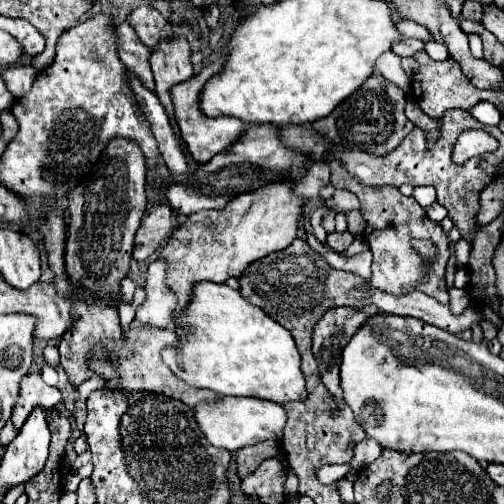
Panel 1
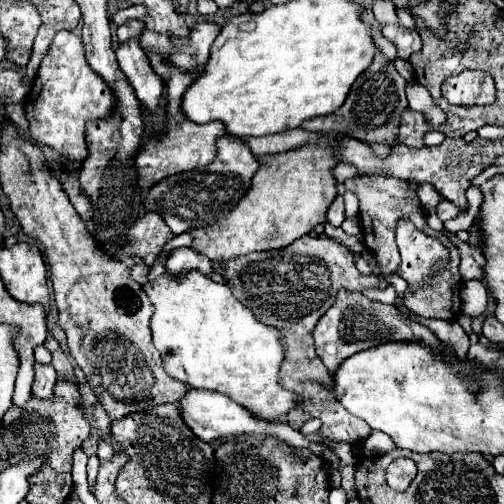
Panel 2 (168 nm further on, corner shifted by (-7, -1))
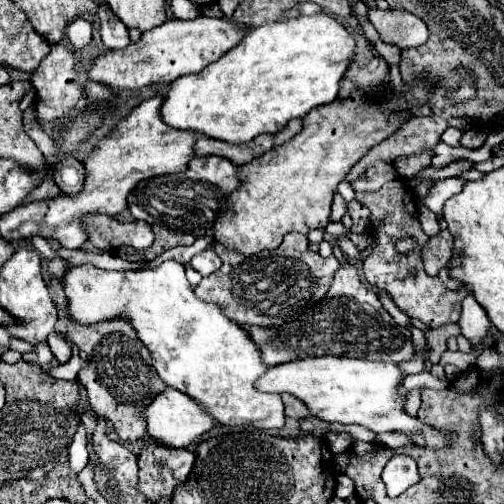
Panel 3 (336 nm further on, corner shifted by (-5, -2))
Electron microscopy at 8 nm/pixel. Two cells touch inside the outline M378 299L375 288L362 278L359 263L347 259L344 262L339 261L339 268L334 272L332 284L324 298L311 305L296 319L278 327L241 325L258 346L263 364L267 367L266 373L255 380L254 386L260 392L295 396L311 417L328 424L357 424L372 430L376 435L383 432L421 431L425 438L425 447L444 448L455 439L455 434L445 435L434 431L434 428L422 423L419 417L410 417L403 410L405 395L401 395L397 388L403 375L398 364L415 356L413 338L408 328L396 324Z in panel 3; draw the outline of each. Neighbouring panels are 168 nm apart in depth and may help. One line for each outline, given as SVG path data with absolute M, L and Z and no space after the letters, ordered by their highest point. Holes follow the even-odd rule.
M347 259L344 262L339 261L339 268L334 272L332 284L324 298L311 305L296 319L278 327L241 327L258 346L266 367L324 355L397 364L412 359L415 352L410 330L396 324L378 299L375 288L362 278L359 263Z
M324 355L269 366L266 373L255 380L254 386L260 392L295 396L311 417L319 418L328 424L357 424L372 430L376 435L383 432L421 431L425 438L425 447L444 448L455 439L455 434L445 435L434 431L434 428L422 423L419 417L413 418L405 413L405 395L401 395L397 388L402 380L400 367L394 362Z

